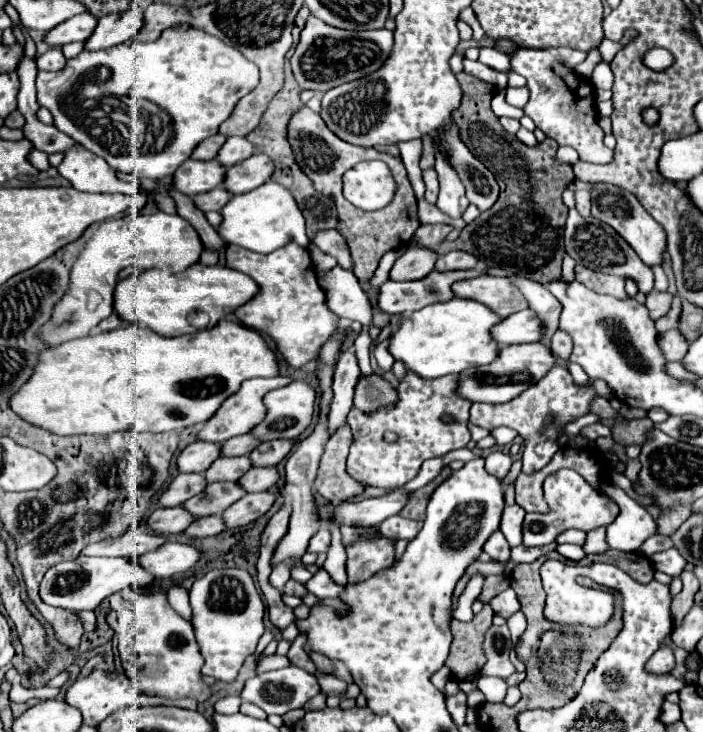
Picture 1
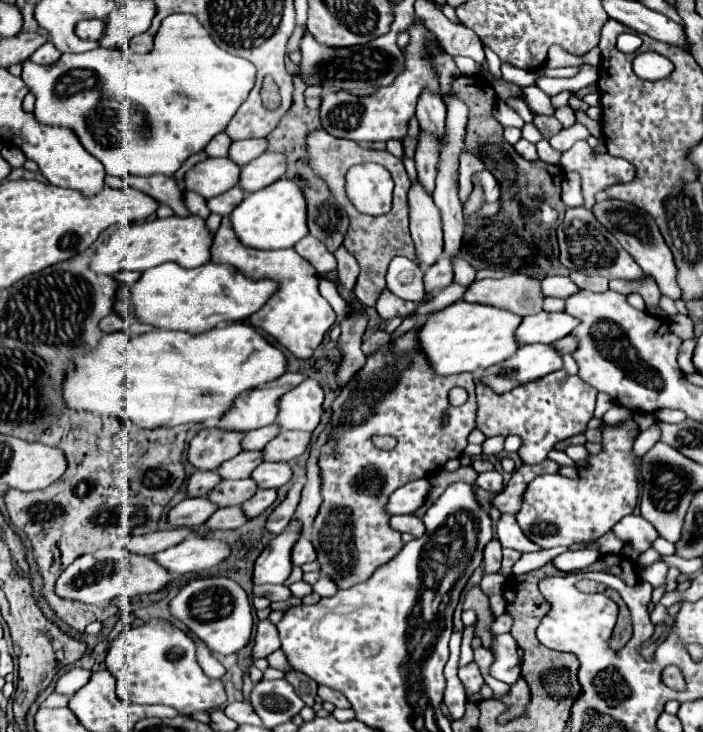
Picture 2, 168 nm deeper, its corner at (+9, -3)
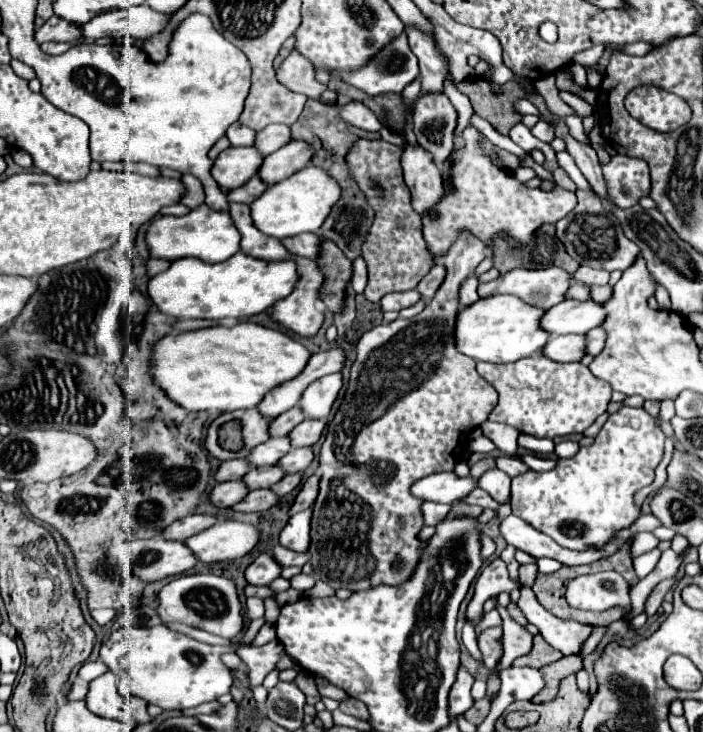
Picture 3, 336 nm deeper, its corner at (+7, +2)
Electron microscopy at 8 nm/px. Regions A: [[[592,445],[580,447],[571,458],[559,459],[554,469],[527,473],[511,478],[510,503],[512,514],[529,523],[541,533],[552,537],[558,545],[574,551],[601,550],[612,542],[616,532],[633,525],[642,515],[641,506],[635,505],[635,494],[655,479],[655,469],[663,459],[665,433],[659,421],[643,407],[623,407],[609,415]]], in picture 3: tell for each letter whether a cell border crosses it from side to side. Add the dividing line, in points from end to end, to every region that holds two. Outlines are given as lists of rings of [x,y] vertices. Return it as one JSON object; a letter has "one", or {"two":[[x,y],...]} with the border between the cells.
{"A":"one"}

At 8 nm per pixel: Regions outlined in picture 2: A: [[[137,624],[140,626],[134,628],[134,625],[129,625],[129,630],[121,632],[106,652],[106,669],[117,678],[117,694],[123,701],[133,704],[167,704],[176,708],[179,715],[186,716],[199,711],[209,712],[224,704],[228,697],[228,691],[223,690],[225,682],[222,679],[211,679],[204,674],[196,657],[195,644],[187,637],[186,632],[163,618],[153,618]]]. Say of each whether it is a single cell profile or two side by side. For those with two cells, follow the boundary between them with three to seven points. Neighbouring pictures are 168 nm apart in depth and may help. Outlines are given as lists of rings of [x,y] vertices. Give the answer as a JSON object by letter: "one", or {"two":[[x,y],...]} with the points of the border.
{"A":"one"}

